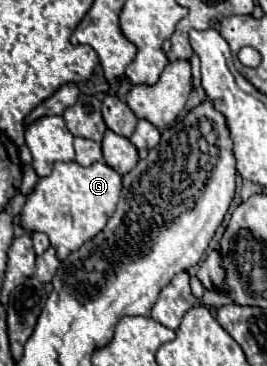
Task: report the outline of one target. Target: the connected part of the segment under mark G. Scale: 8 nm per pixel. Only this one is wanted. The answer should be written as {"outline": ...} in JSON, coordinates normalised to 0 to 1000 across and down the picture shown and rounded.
{"outline":[[[210,443],[195,475],[150,486],[127,525],[97,536],[75,612],[112,634],[180,639],[187,667],[217,689],[217,705],[240,710],[255,694],[270,694],[270,683],[292,683],[397,617],[404,596],[434,574],[449,519],[449,475],[427,470],[397,443],[352,443],[322,459],[292,443]]]}

